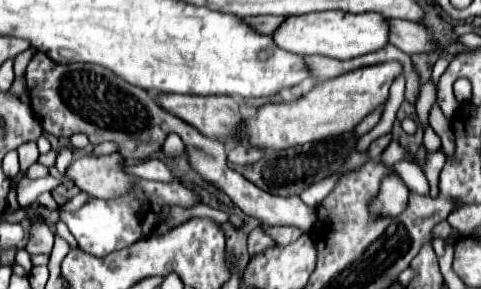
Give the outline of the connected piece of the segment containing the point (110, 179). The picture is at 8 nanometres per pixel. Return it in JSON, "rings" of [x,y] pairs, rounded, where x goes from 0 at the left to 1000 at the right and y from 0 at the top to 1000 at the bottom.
{"rings":[[[187,533],[166,540],[141,581],[137,616],[150,616],[170,664],[195,685],[245,685],[266,644],[274,644],[274,630],[283,630],[283,616],[262,602],[249,567],[249,533],[208,547]]]}

